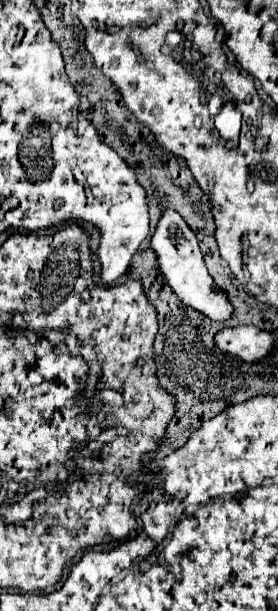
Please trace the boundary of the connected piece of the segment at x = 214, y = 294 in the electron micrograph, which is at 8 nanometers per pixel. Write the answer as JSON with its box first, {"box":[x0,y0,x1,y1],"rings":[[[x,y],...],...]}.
{"box":[150,209,232,321],"rings":[[[166,209],[160,217],[160,223],[156,227],[156,233],[150,241],[152,249],[158,255],[158,263],[160,263],[160,271],[164,273],[166,281],[170,283],[170,287],[174,289],[174,293],[178,295],[178,299],[186,305],[190,305],[192,309],[204,313],[206,317],[210,317],[212,321],[226,321],[232,317],[232,305],[226,297],[226,293],[218,291],[210,273],[206,271],[202,253],[198,249],[198,241],[196,235],[192,233],[192,229],[186,225],[186,221],[172,209]]]}

